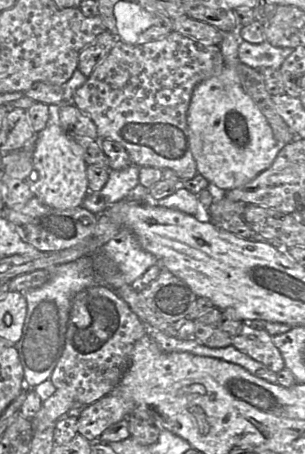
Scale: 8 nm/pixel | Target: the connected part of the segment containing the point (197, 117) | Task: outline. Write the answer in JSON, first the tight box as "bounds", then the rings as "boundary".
{"bounds":[186,25,285,190],"boundary":[[[237,25],[230,32],[220,31],[223,36],[219,44],[223,68],[219,74],[203,80],[194,88],[186,116],[190,131],[190,148],[198,173],[222,190],[237,188],[254,179],[272,165],[280,149],[285,146],[275,139],[268,121],[241,85],[237,71],[237,66],[241,62],[238,48],[243,40],[239,35],[240,28],[241,25]]]}

